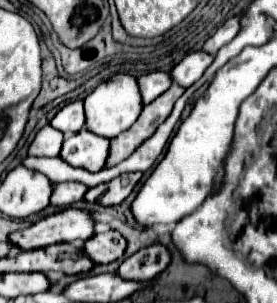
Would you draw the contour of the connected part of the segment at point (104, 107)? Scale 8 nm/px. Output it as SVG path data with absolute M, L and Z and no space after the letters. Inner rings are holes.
M114 74L106 82L102 82L92 94L86 96L84 108L86 108L86 128L90 132L104 138L116 138L120 132L128 130L136 122L144 104L136 78L130 74Z

